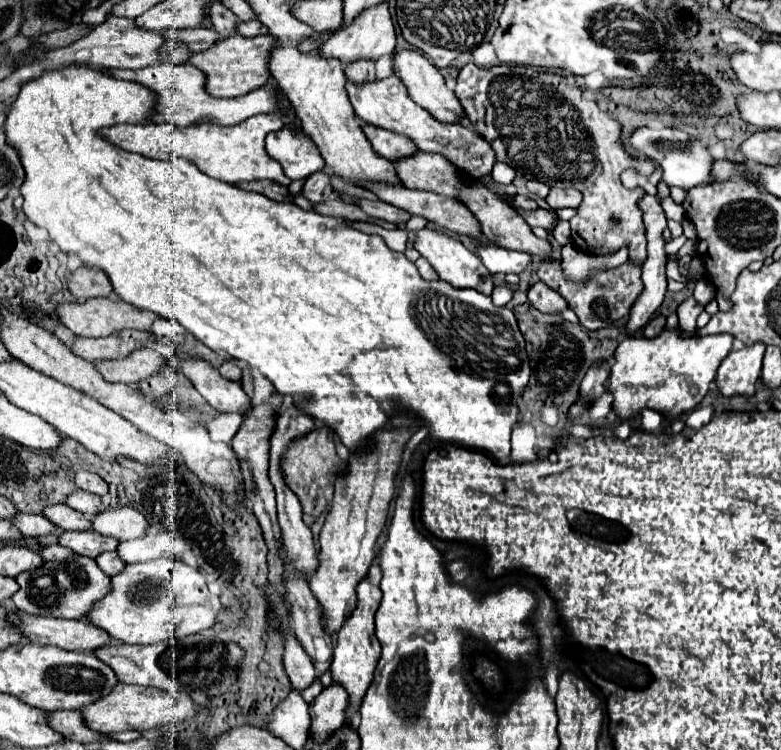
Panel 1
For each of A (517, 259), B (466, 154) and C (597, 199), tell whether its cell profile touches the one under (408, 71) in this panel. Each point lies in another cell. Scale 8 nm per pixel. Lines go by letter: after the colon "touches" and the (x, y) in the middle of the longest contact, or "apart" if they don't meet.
A: apart
B: touches (419, 104)
C: touches (459, 103)

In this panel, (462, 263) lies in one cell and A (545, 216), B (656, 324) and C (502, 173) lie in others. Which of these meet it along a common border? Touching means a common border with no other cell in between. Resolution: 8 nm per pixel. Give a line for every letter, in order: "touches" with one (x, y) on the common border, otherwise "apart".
A: apart
B: apart
C: apart

